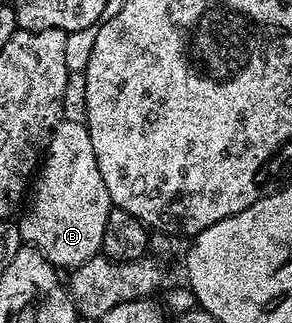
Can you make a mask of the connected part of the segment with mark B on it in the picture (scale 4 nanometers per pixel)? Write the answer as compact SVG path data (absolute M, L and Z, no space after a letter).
M81 120L59 121L50 136L50 144L46 147L40 172L32 185L32 192L25 202L26 214L23 215L22 221L17 222L23 242L27 246L39 249L59 270L73 271L88 259L99 256L104 239L104 223L108 223L111 208L108 187L104 187L104 179L100 179L100 167L96 167L96 151L92 151L92 139L85 124Z

